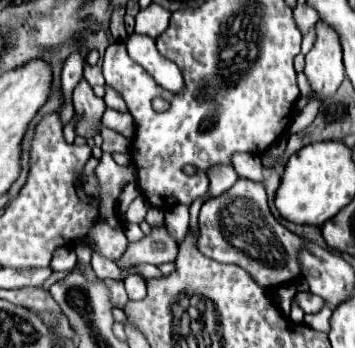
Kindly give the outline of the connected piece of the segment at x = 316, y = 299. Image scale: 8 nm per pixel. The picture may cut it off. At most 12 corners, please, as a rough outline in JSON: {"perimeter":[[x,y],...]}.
{"perimeter":[[299,292],[295,298],[305,314],[315,314],[325,306],[321,296]]}

